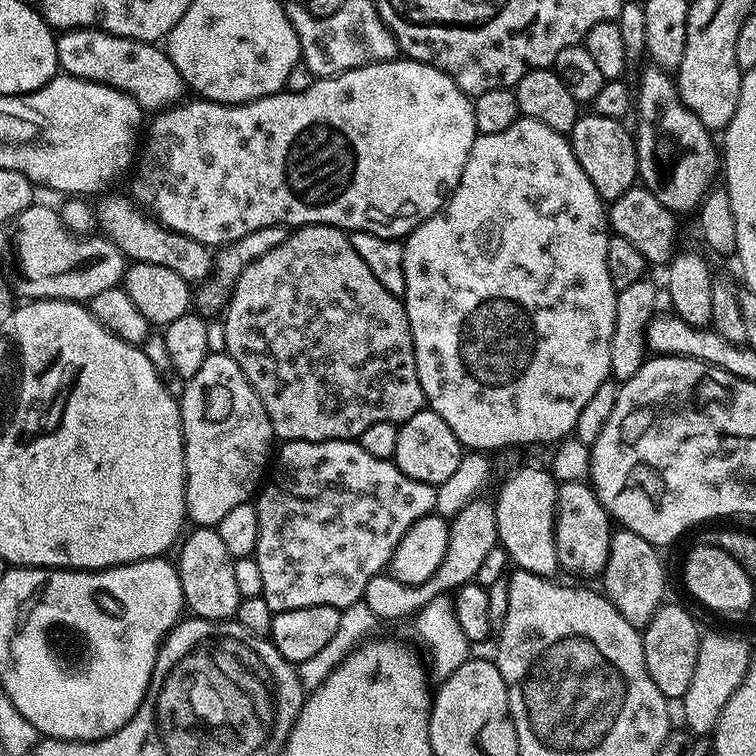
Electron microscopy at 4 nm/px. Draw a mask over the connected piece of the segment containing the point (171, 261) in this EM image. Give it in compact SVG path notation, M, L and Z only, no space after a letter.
M105 195L104 201L98 204L96 208L96 219L98 228L103 235L124 251L125 257L132 262L154 262L154 266L170 266L170 270L174 270L174 274L182 274L182 278L187 280L189 285L196 286L208 279L212 274L214 267L214 252L209 245L202 242L194 242L194 238L186 238L186 234L178 234L174 230L170 230L166 226L162 226L159 220L155 220L153 216L149 216L135 200L124 196Z

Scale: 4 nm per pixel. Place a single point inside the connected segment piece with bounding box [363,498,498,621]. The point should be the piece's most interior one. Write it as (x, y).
(472, 532)

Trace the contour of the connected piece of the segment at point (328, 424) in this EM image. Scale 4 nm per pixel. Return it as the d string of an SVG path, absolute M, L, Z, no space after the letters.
M306 224L289 231L287 238L278 246L274 246L274 250L266 250L266 254L254 258L254 262L250 262L250 266L246 266L242 274L238 274L222 319L226 330L224 352L234 362L238 362L238 370L246 374L254 394L258 394L270 418L272 435L277 441L356 440L362 434L362 430L367 430L374 422L390 422L399 426L414 418L414 414L418 414L421 408L425 407L422 382L418 382L410 322L406 318L403 299L390 294L390 290L385 290L378 278L374 278L370 266L366 266L366 262L362 262L362 257L358 255L358 250L354 250L351 235L345 229L329 224Z

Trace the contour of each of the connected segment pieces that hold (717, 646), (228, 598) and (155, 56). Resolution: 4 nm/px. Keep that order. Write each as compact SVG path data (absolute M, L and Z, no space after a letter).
M720 632L701 635L698 646L698 662L694 666L694 678L690 682L690 690L686 690L682 707L687 731L701 737L707 737L716 731L716 723L730 696L738 690L748 663L754 658L751 652L740 640L732 636L723 636Z
M196 526L191 530L192 533L189 531L179 541L180 557L175 557L174 560L176 572L182 582L182 594L187 611L192 616L201 616L207 620L231 620L235 617L242 599L234 579L234 557L230 550L226 550L222 534L218 534L215 528Z
M70 28L56 36L56 63L69 76L93 80L130 95L144 110L171 108L185 95L182 74L170 62L163 47L143 40L131 40L91 28Z

